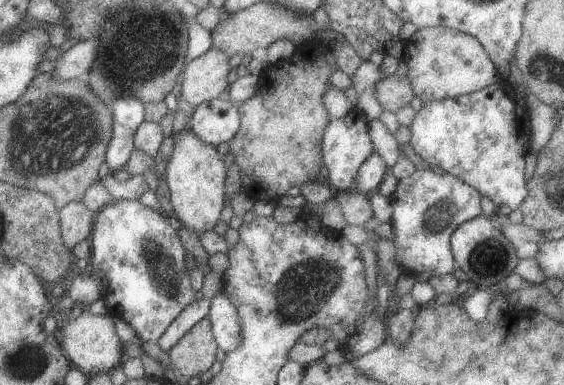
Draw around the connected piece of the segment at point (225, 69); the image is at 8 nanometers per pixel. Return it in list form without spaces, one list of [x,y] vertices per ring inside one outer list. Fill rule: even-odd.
[[[210,47],[183,65],[180,80],[180,96],[195,107],[204,101],[218,98],[230,83],[233,71],[228,65],[229,57]]]

